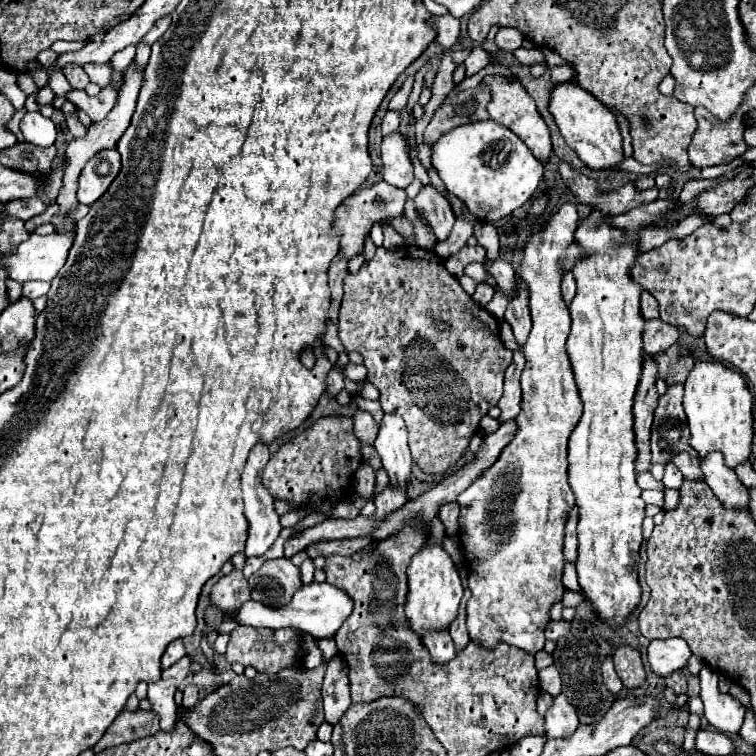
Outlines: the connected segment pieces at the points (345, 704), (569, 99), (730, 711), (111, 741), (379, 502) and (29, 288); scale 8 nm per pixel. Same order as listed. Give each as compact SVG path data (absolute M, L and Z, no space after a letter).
M341 654L333 656L327 662L327 674L323 682L323 704L325 704L325 720L337 724L337 720L351 706L349 696L349 668L345 668L345 660Z
M557 82L549 92L549 112L553 114L565 142L577 152L581 162L591 170L607 170L623 160L621 134L611 110L607 110L599 100L579 88L577 82Z
M707 664L699 672L701 680L701 700L705 706L705 718L709 724L721 732L739 732L745 716L745 706L731 696L729 692L721 692L717 686L717 672Z
M123 710L117 720L107 728L105 736L95 744L95 752L101 752L111 746L119 746L123 742L133 742L135 738L151 736L159 730L159 718L153 712Z
M389 486L375 498L375 516L387 516L391 514L393 510L401 508L409 498L403 494L403 492L393 492Z
M29 282L29 284L23 284L23 296L29 296L31 300L39 298L39 296L45 296L49 290L49 282Z

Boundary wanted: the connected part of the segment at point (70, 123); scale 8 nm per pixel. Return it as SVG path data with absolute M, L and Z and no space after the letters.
M71 114L71 116L65 116L65 120L67 120L67 128L69 128L69 132L73 134L73 138L79 138L79 136L85 136L85 132L87 132L87 128L77 120L77 114Z

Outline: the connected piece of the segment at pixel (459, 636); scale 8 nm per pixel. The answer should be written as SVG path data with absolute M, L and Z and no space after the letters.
M469 588L465 590L463 598L461 598L461 604L459 604L459 614L457 614L457 620L453 622L453 626L449 626L449 634L457 646L457 650L465 648L465 644L469 642L469 632L467 632L467 626L465 626L465 608L467 608L467 602L469 602Z

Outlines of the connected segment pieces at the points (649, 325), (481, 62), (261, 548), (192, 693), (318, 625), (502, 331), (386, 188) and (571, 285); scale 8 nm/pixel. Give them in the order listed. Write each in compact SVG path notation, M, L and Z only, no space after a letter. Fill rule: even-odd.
M645 320L643 330L643 342L647 354L659 354L665 352L669 346L673 346L679 338L679 328L673 324L665 324L663 320Z
M483 48L471 50L471 54L465 60L465 76L473 76L479 70L483 70L489 64L489 52Z
M257 444L257 448L251 450L247 466L243 470L241 476L241 484L243 484L243 502L245 502L245 516L249 520L249 538L247 538L247 548L245 548L245 556L263 556L273 542L279 538L281 532L281 522L279 522L279 514L275 512L275 498L273 494L261 484L261 472L265 468L265 464L269 462L269 450L263 444Z
M189 684L185 690L183 690L183 706L185 708L193 708L195 704L199 702L199 688Z
M313 582L313 584L303 586L299 592L295 592L293 600L285 608L269 608L269 606L255 602L255 600L249 600L247 604L243 604L243 608L239 610L235 620L241 626L253 626L253 628L259 628L259 626L273 628L273 630L297 628L297 630L303 630L303 632L321 640L321 638L333 638L333 634L349 618L349 612L353 612L353 600L347 592L343 592L341 588L335 588L327 582L323 582L323 584Z
M505 320L500 323L499 336L506 348L514 349L514 336L512 334L512 329Z
M377 182L369 188L361 188L357 194L353 194L349 200L345 200L337 212L335 212L335 222L333 222L333 232L341 236L341 250L347 258L351 258L353 254L363 250L363 238L365 234L371 230L371 224L377 220L393 220L403 216L403 206L405 206L405 190L393 188L387 182ZM365 220L365 224L361 222Z
M565 272L565 276L563 276L561 294L563 294L563 298L565 298L567 304L569 304L569 302L573 300L573 296L575 296L575 278L573 278L571 272Z

